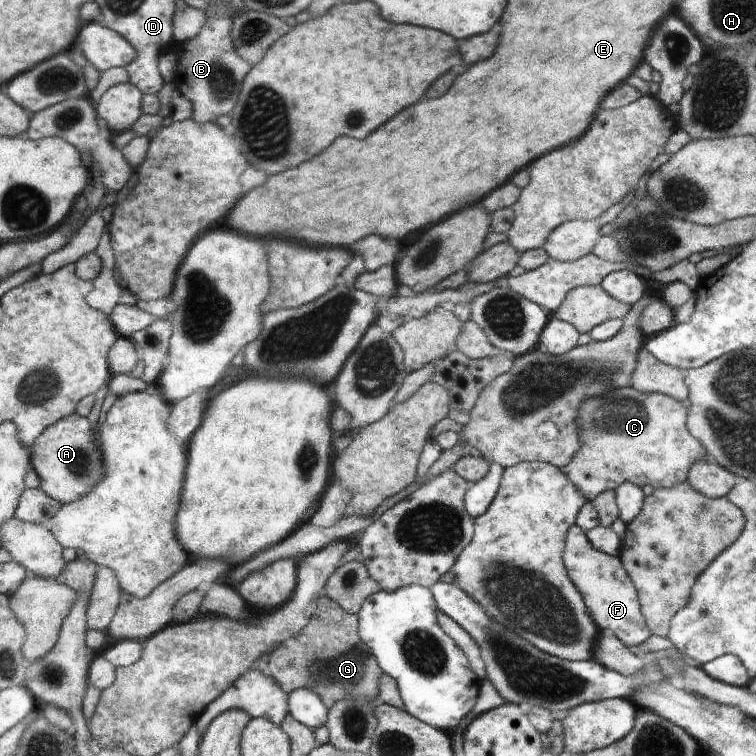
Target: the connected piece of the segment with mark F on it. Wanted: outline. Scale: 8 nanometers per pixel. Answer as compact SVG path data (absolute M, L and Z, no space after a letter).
M576 524L568 531L563 560L566 562L571 580L583 594L591 616L595 617L596 624L600 624L602 630L613 633L629 648L638 646L651 636L650 627L643 616L639 592L619 556L600 552L591 544L586 531Z

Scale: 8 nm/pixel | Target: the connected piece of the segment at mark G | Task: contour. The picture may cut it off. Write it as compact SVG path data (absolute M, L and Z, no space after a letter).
M320 595L315 616L295 638L270 653L269 669L288 694L298 688L316 692L324 706L334 707L346 696L375 698L380 692L378 681L384 674L371 648L359 636L359 618L340 608L336 600Z

